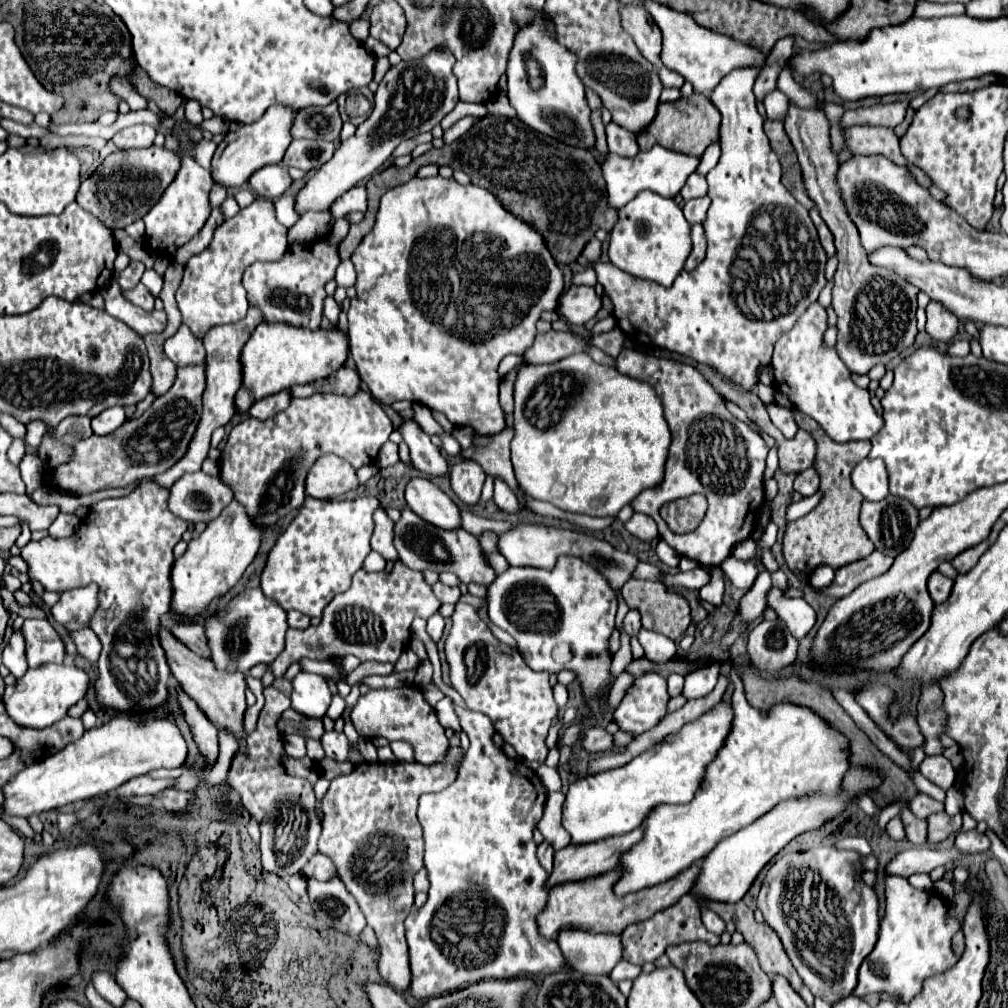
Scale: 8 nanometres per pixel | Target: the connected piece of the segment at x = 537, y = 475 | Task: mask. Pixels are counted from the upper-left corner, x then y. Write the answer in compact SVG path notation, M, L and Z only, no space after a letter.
M574 354L574 356L568 356L554 364L544 364L544 366L526 364L526 366L522 366L518 370L518 378L514 384L514 404L516 404L516 408L514 408L514 438L512 438L514 474L516 474L520 488L538 500L546 500L566 512L578 512L578 514L588 514L588 516L616 516L620 512L620 508L630 504L642 490L660 484L660 480L664 478L664 462L666 462L666 454L668 454L672 436L670 436L668 424L662 416L660 398L656 396L654 388L646 382L638 382L630 376L620 374L616 368L598 364L588 354Z

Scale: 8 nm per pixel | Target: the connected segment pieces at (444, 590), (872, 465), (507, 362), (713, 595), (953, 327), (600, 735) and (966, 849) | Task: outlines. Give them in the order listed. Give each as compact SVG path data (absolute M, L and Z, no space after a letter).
M436 582L432 590L442 604L456 604L460 598L460 588L450 588L450 586L444 586L442 582Z
M864 458L852 470L852 484L866 500L882 500L888 496L888 474L880 458Z
M506 356L502 362L500 362L500 366L498 366L498 374L504 378L514 366L518 366L518 364L522 364L522 356Z
M720 566L710 568L710 582L700 590L700 596L704 600L708 600L714 606L722 604L724 598L724 572Z
M930 300L930 304L926 306L926 316L928 316L926 332L932 338L948 342L958 332L958 318L946 306L942 306L940 302Z
M588 728L584 732L584 748L588 752L606 752L614 748L614 736L604 728Z
M960 830L956 834L956 844L954 844L960 852L964 854L980 854L986 852L990 848L990 840L986 834L980 834L978 830Z

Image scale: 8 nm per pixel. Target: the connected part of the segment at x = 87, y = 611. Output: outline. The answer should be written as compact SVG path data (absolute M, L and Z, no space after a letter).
M88 584L72 592L64 592L60 600L52 606L52 616L60 622L80 622L88 624L98 608L98 584Z

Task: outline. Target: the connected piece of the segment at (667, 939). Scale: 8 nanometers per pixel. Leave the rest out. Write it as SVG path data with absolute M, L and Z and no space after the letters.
M686 894L672 908L660 910L652 918L628 926L622 932L622 944L624 944L622 958L630 964L642 966L646 962L656 962L666 952L668 946L676 946L676 944L684 944L684 942L698 942L698 940L708 942L712 946L720 944L720 936L716 936L704 928L702 920L700 920L700 912L696 912L696 902L692 902L692 898L688 898L688 894Z

